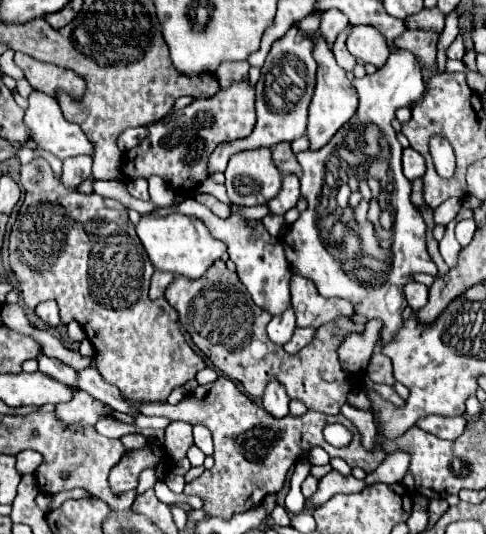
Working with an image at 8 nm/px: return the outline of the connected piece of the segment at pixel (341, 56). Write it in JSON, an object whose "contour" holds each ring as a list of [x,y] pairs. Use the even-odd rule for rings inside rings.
{"contour":[[[349,26],[337,36],[335,40],[335,46],[333,46],[333,54],[335,54],[335,60],[337,64],[345,70],[345,72],[353,72],[353,66],[357,64],[357,58],[347,50],[345,46],[345,38],[347,38],[347,32],[349,32]]]}

